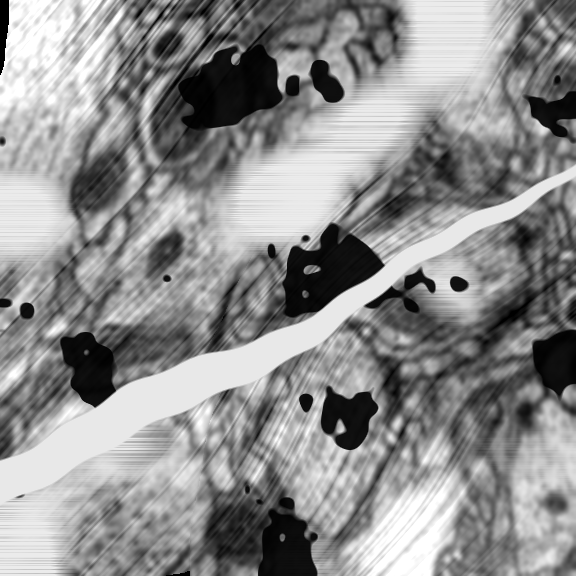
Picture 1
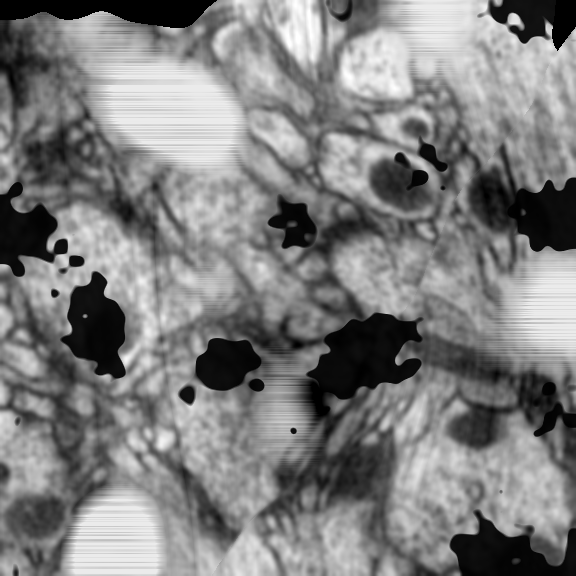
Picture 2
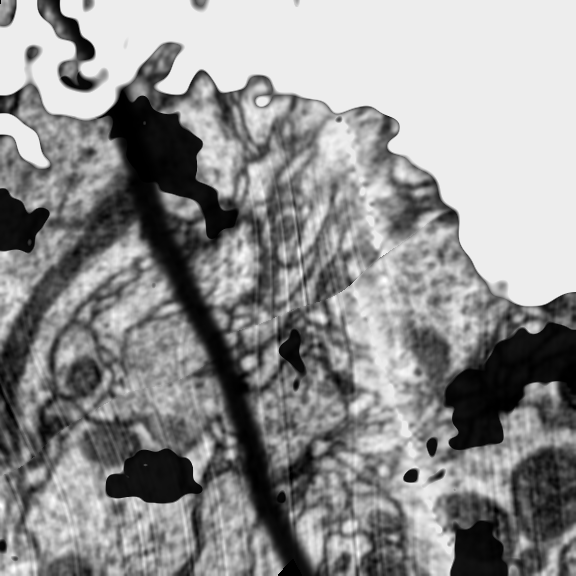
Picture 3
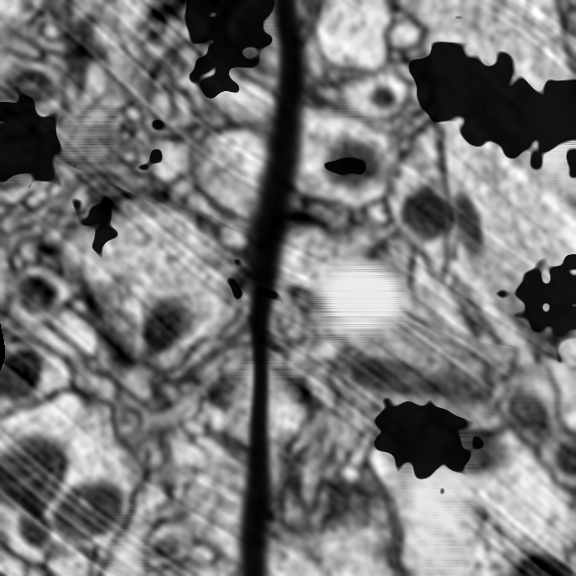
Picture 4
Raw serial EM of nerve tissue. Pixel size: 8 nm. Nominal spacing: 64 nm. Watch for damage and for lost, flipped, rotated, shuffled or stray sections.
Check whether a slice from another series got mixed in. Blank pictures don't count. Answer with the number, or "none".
none

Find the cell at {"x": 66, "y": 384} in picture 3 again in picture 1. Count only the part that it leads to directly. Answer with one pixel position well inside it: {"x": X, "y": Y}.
{"x": 50, "y": 372}

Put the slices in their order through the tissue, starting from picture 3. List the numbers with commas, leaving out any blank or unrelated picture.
3, 4, 2, 1

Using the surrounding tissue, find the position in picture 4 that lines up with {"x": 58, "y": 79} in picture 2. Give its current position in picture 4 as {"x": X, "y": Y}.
{"x": 113, "y": 68}

